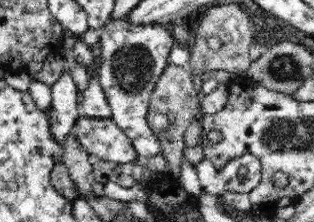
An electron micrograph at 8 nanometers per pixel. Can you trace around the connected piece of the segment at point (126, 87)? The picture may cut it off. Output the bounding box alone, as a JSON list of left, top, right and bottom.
[99,16,177,156]

